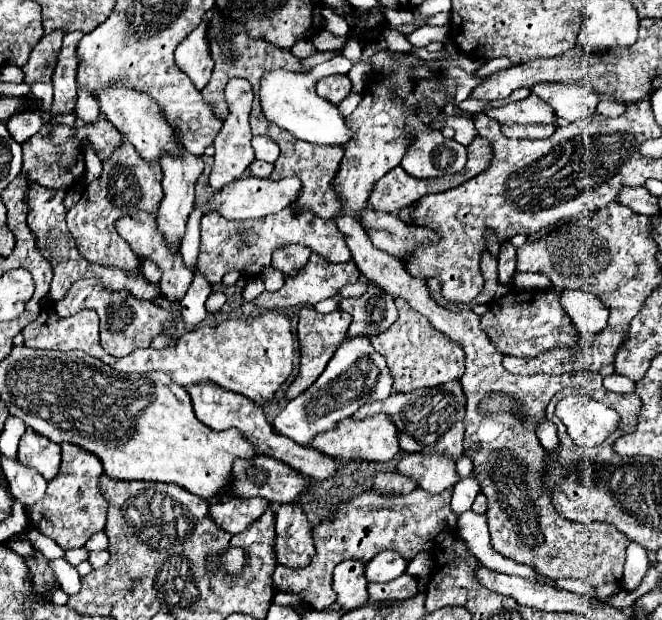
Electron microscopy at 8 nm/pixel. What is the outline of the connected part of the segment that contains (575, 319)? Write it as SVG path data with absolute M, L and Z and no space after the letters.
M550 285L550 291L560 291L562 309L580 333L600 333L606 327L608 313L596 295L584 291L564 291L554 285Z

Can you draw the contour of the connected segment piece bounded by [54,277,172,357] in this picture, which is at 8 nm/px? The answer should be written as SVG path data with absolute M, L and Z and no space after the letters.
M78 279L62 301L54 303L58 317L70 317L82 309L94 309L100 315L100 345L112 357L126 357L134 349L150 347L154 335L172 325L172 315L154 301L140 301L130 291L108 291L98 279Z

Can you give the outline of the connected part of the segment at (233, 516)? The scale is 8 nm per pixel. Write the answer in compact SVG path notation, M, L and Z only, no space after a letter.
M250 497L250 499L228 499L220 503L212 503L208 507L208 513L212 521L226 533L242 533L250 523L254 523L262 513L268 509L268 501L262 497Z

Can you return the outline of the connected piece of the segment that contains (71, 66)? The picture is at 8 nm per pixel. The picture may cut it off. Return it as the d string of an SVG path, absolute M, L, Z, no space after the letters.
M80 31L76 33L66 33L64 35L64 45L58 53L58 65L52 77L54 85L54 101L52 101L52 115L68 115L74 113L76 105L76 69L78 69L78 57L76 57L76 47L78 41L84 35Z

